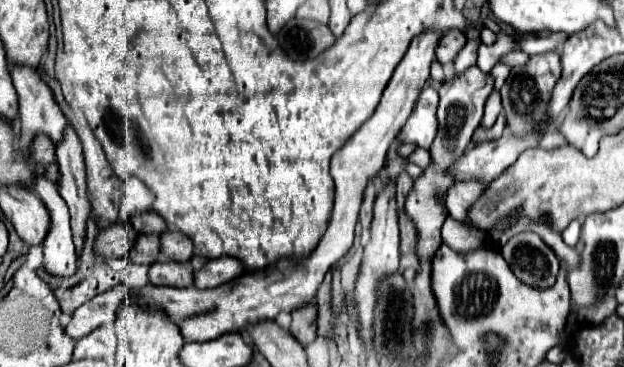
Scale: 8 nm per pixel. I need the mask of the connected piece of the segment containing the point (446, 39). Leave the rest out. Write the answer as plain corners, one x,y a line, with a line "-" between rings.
457,28
447,30
441,38
439,38
439,46
437,46
437,60
441,64
451,64
453,58
459,54
459,50
463,48
463,44
467,42
465,34

